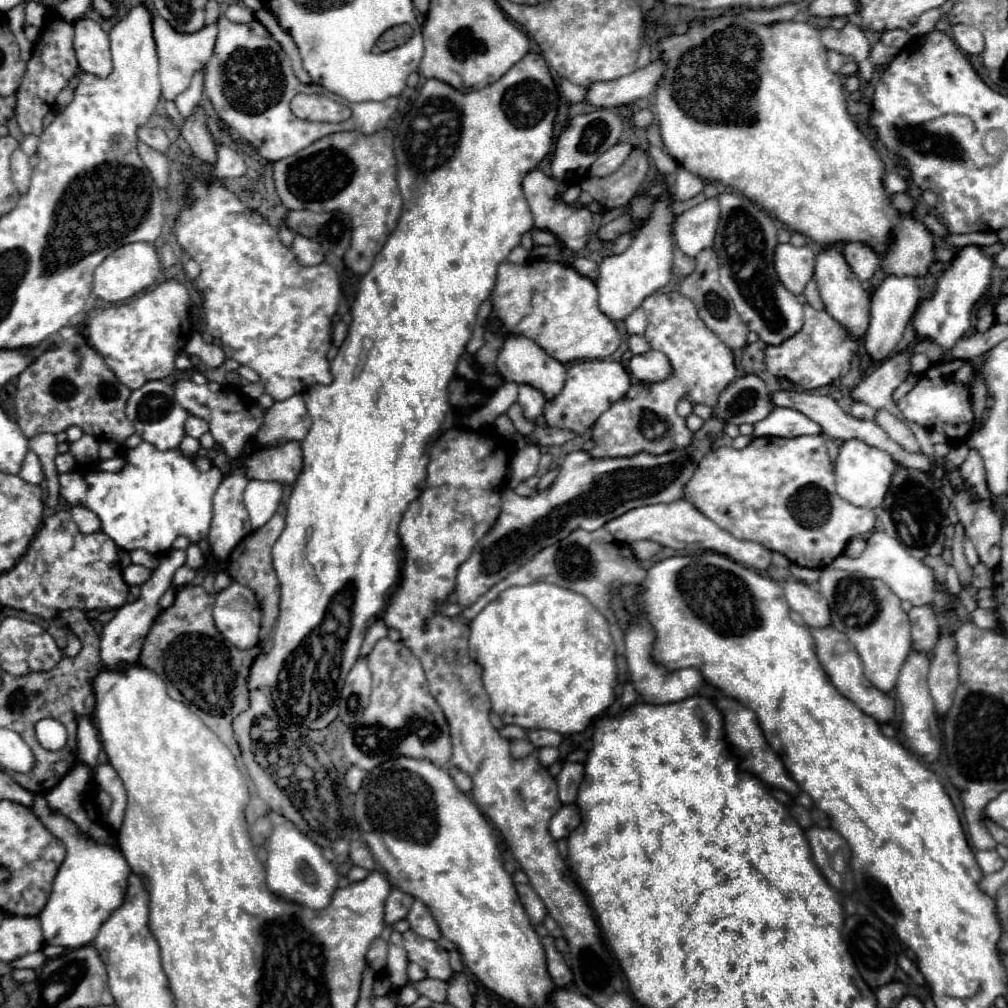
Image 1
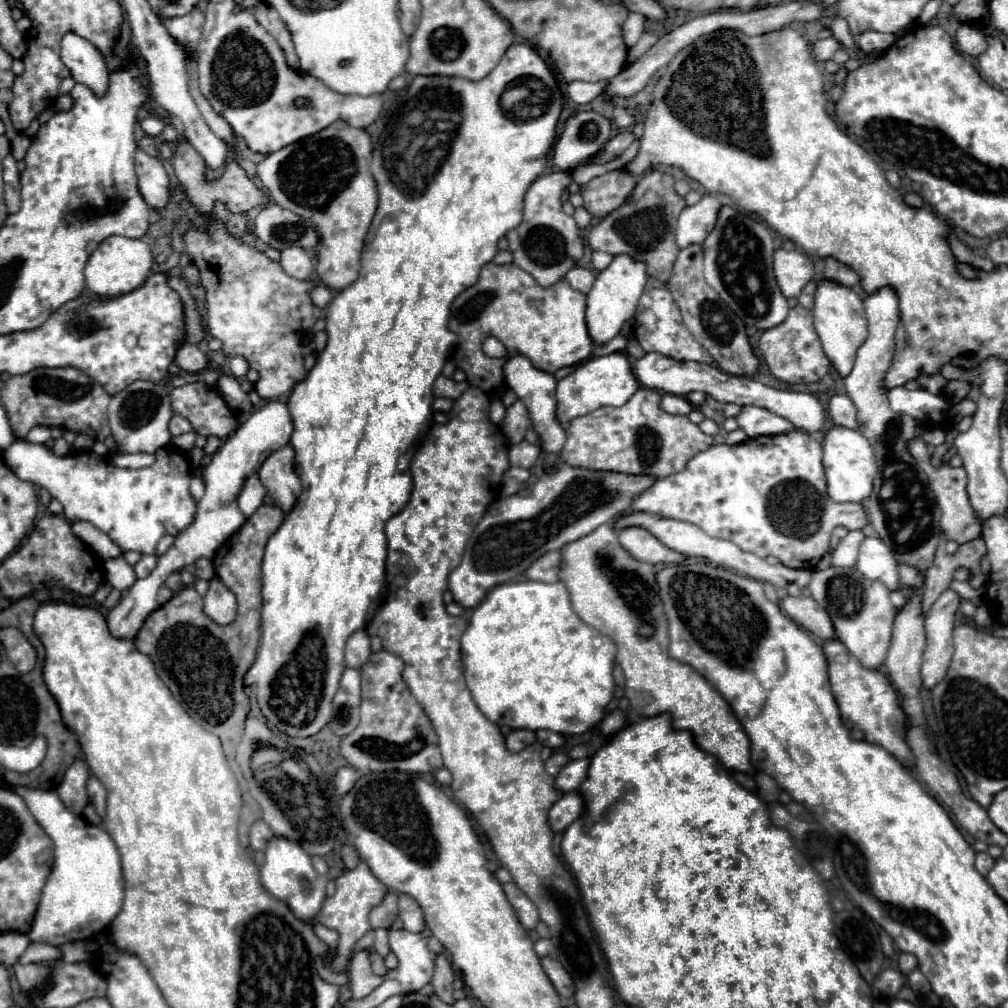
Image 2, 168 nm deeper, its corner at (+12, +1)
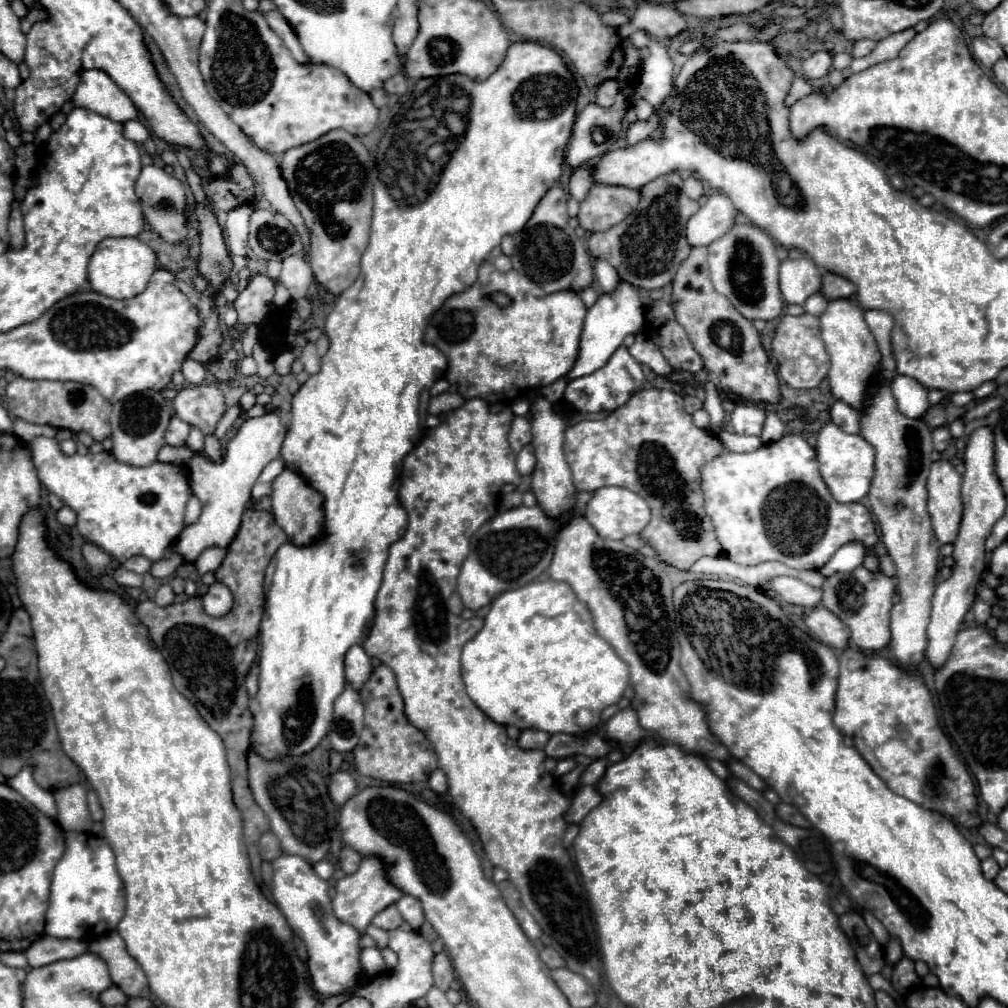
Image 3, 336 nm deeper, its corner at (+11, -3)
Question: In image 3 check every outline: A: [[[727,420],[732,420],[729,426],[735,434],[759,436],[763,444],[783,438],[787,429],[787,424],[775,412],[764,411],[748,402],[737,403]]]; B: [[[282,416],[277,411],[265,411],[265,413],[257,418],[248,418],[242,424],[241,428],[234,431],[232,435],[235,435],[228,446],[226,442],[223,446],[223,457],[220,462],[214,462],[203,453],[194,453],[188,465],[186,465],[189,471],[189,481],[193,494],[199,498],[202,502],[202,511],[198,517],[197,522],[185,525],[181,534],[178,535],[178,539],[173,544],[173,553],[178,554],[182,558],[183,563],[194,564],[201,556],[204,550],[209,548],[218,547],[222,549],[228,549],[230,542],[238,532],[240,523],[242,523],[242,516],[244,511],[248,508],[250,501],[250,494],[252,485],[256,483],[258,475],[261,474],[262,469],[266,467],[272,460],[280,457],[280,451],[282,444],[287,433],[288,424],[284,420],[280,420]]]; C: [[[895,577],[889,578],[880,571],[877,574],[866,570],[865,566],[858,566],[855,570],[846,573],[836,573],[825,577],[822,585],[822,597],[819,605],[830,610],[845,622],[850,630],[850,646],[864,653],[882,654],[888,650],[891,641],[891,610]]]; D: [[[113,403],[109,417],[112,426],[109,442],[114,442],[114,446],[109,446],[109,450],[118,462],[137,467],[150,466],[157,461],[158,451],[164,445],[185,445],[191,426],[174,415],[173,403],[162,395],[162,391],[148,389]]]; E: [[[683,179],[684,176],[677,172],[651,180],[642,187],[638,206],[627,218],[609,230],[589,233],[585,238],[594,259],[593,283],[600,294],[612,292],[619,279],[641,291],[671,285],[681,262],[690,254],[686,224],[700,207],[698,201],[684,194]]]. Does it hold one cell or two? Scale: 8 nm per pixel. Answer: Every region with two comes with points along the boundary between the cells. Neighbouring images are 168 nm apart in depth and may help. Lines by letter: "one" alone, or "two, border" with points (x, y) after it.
A: two, border (767, 411), (763, 424), (759, 437)
B: one
C: one
D: two, border (173, 414), (164, 430), (164, 441), (167, 444)
E: two, border (594, 260), (596, 258), (605, 259), (615, 270), (619, 278)

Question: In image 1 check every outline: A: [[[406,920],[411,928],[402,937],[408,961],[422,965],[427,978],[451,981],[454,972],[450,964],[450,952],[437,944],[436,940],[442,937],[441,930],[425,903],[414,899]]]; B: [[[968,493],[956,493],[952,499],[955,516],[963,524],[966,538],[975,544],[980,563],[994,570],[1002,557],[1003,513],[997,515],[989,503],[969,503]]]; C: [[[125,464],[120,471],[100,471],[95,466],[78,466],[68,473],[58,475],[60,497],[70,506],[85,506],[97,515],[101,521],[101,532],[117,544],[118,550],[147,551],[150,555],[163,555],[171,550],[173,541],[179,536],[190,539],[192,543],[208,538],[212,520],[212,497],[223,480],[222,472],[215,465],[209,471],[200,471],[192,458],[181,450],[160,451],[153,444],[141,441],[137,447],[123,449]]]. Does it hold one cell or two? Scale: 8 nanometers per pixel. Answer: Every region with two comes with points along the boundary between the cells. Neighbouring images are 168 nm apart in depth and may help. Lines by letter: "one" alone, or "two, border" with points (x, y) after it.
A: two, border (410, 930), (423, 936), (435, 940)
B: one
C: one

